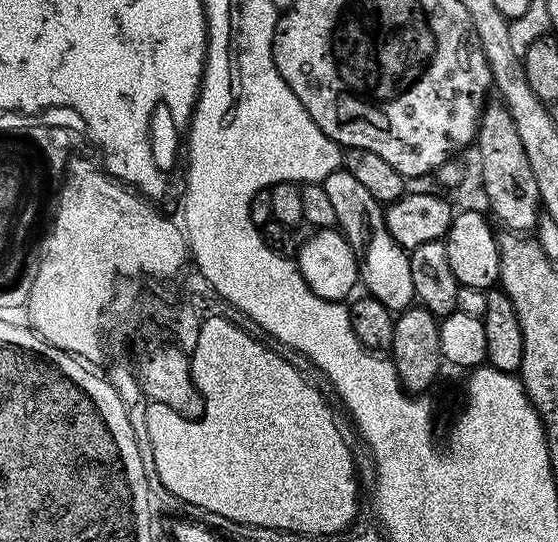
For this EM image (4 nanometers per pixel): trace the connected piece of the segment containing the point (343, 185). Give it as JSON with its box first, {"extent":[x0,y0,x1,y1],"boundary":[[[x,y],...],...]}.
{"extent":[321,167,415,311],"boundary":[[[342,167],[328,175],[321,184],[325,187],[325,195],[329,195],[333,211],[337,211],[339,232],[346,237],[359,259],[359,280],[362,288],[367,288],[364,290],[385,303],[389,310],[402,311],[408,308],[415,301],[413,271],[409,271],[411,259],[408,250],[401,248],[393,235],[389,235],[383,218],[384,206],[377,199],[373,199],[369,190]]]}

